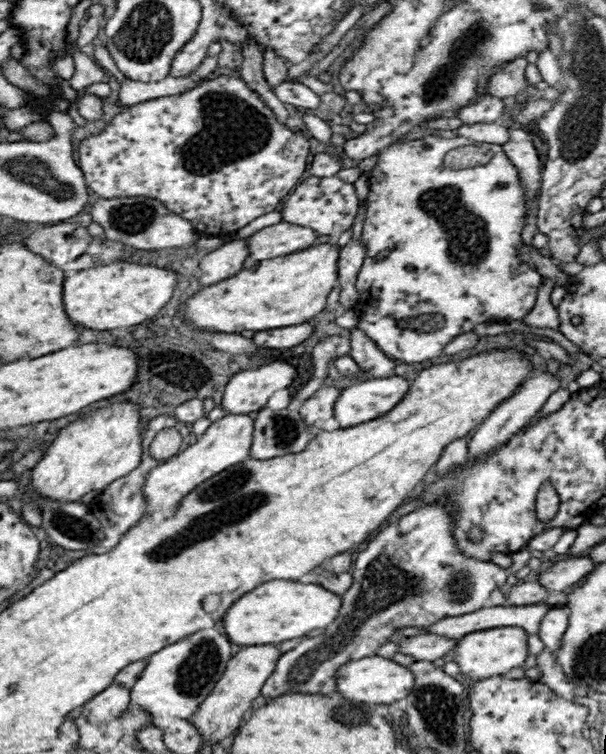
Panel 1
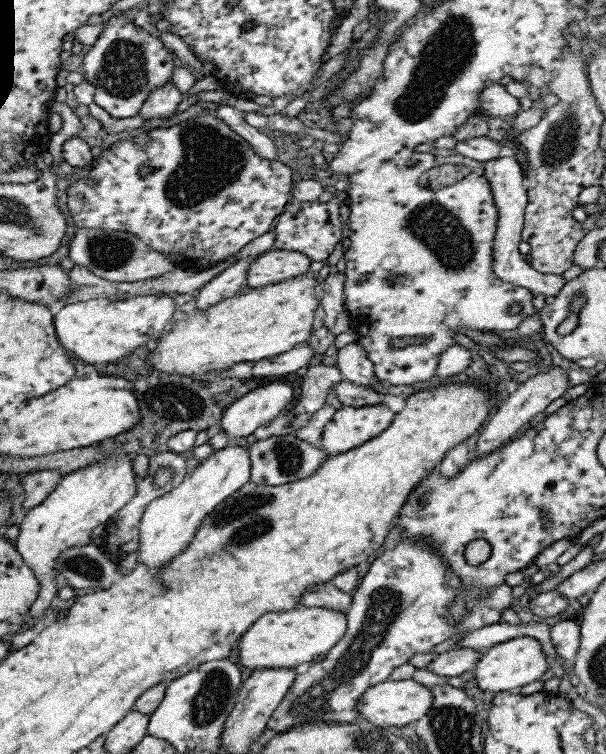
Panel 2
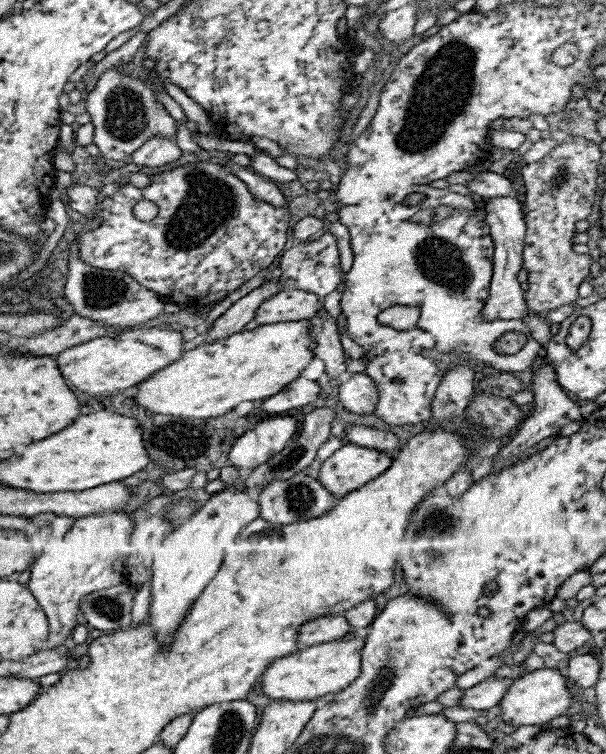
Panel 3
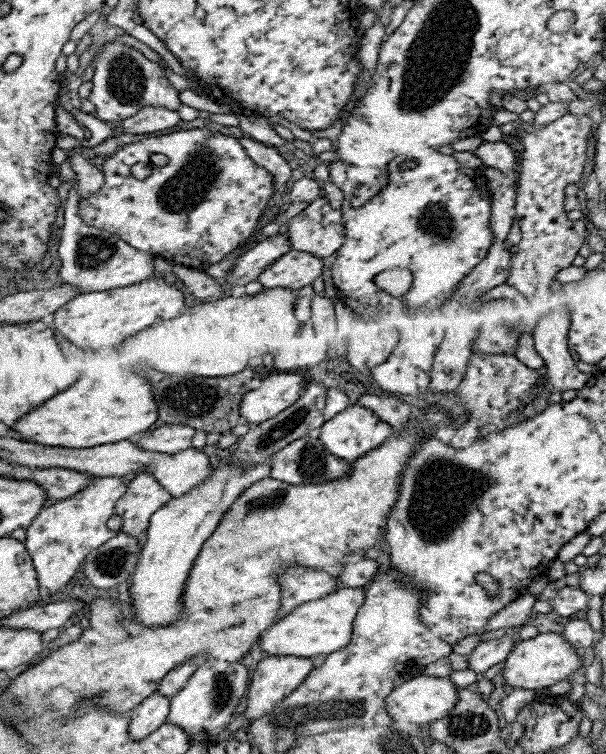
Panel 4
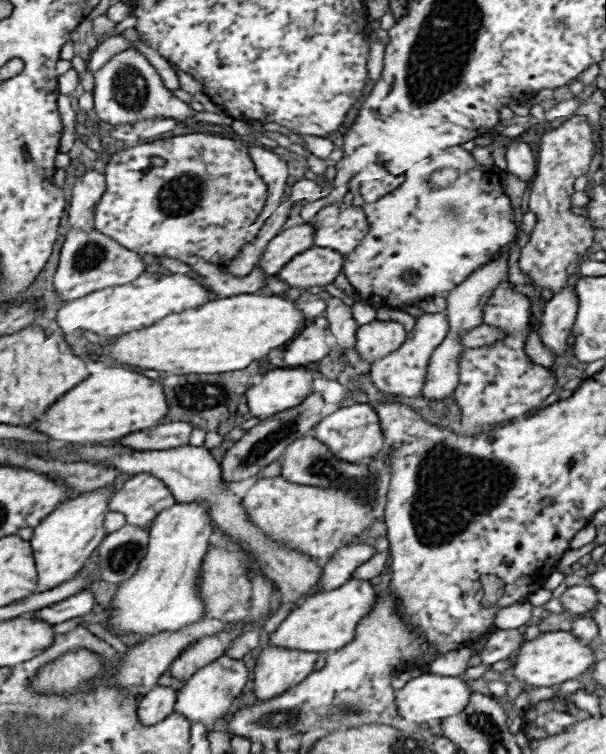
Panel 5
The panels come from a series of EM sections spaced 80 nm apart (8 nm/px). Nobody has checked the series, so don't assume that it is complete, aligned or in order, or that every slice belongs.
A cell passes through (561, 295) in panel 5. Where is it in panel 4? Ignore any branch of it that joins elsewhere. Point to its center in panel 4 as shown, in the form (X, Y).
(550, 339)

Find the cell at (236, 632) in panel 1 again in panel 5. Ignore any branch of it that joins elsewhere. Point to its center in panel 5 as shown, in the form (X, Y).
(325, 622)

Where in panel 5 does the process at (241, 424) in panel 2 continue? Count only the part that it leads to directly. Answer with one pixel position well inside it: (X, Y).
(279, 390)

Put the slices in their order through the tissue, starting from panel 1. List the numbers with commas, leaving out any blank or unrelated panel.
1, 2, 3, 4, 5

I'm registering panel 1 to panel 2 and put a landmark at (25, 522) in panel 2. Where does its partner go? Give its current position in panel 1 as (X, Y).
(25, 481)

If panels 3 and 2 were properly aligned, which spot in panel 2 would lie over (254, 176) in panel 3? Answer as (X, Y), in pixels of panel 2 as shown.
(256, 137)

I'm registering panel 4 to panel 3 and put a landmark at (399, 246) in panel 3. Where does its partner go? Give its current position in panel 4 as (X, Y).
(394, 210)

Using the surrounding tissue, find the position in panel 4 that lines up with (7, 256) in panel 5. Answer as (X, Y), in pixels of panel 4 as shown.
(8, 254)

